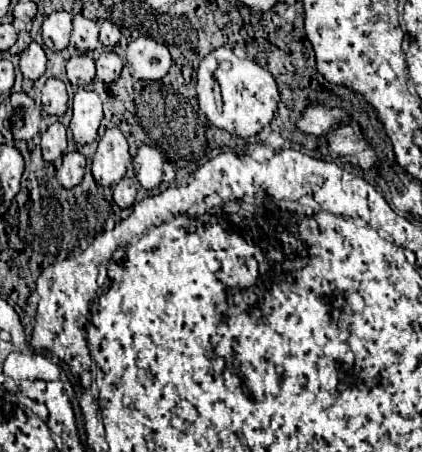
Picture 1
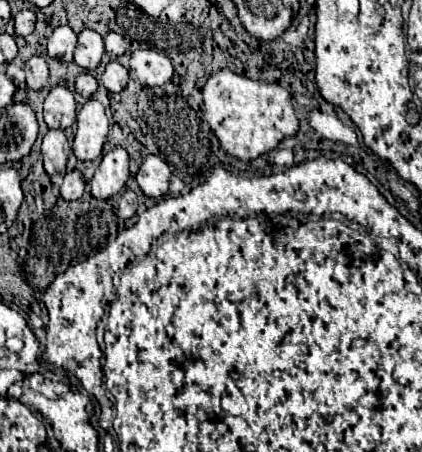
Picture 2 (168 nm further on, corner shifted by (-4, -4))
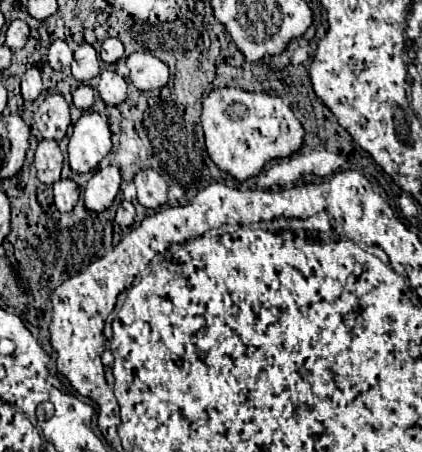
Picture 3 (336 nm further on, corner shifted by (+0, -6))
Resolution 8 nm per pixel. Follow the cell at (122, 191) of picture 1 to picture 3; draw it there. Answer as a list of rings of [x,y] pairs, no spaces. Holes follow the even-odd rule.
[[[123,200],[117,208],[117,216],[115,216],[115,222],[121,226],[121,228],[129,228],[135,220],[135,208],[129,200]]]

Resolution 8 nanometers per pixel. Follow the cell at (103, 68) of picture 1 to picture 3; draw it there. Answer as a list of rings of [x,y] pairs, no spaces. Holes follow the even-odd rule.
[[[115,70],[101,72],[99,98],[107,106],[119,106],[127,98],[127,84],[125,84],[125,80]]]

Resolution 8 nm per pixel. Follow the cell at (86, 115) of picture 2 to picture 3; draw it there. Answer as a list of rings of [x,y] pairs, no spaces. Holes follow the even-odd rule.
[[[85,112],[73,126],[69,138],[69,164],[73,172],[85,174],[97,168],[97,164],[111,150],[111,130],[107,120],[97,112]]]

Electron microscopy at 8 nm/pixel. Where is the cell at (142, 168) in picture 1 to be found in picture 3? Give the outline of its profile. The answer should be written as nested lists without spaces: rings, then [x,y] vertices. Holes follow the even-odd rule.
[[[143,168],[133,182],[137,188],[137,202],[141,206],[155,210],[167,202],[167,182],[155,170]]]

